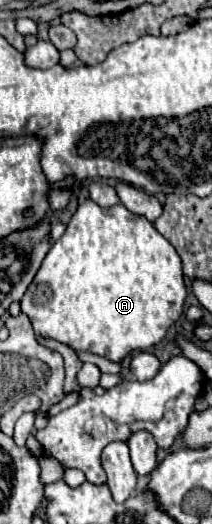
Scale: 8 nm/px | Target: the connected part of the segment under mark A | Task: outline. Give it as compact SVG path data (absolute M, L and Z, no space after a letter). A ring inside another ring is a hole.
M87 199L71 215L63 237L51 245L21 299L21 311L31 319L35 335L57 339L75 351L91 351L109 361L121 361L133 351L157 345L181 317L185 297L181 257L151 221L143 215L133 215L123 205L103 209Z

